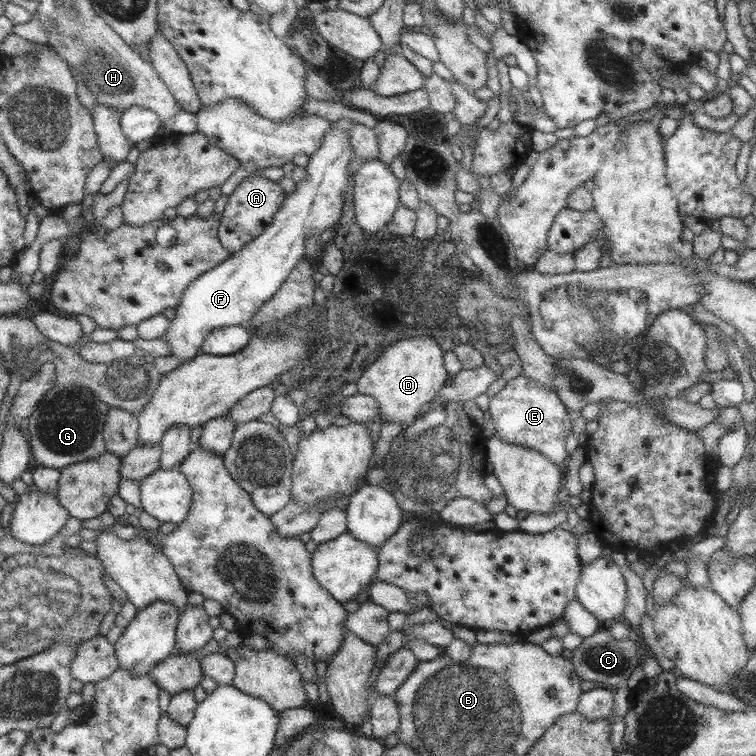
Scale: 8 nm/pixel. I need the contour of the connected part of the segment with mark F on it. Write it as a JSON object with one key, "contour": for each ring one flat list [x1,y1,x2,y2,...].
{"contour":[[340,118,329,122,331,128,323,136,317,152,308,156,305,169,305,178,295,183,295,190,286,194,281,207,275,211,273,222,265,228,261,235,256,236,249,243,232,253,222,263,216,264,208,272,195,279,185,291,182,292,178,307,175,308,175,316,170,320,169,328,164,336,170,346,170,355,178,358,181,362,189,360,199,354,199,348,206,334,214,328,245,326,254,315,266,304,272,296,278,292,279,287,287,280,287,276,293,272,296,264,305,254,304,244,310,236,321,234,327,228,335,227,341,217,343,206,343,188,347,182,347,164,351,162,351,144,349,144,349,129,355,121,348,118]]}

